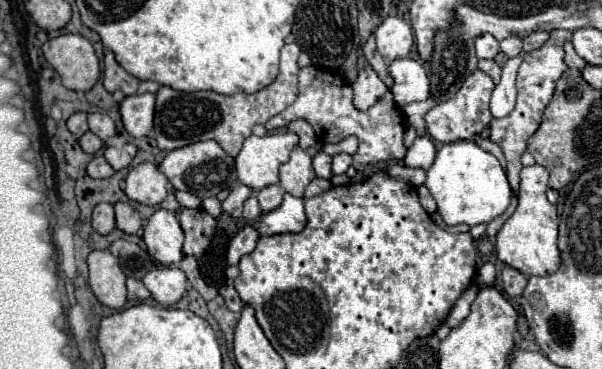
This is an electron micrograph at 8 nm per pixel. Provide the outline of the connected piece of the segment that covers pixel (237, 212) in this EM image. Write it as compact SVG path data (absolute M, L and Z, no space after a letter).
M239 184L237 188L233 188L233 190L229 192L227 200L223 202L223 210L225 210L227 214L231 214L233 218L241 218L241 214L243 214L243 204L245 204L245 200L247 200L251 194L253 194L253 190L251 190L249 186Z

